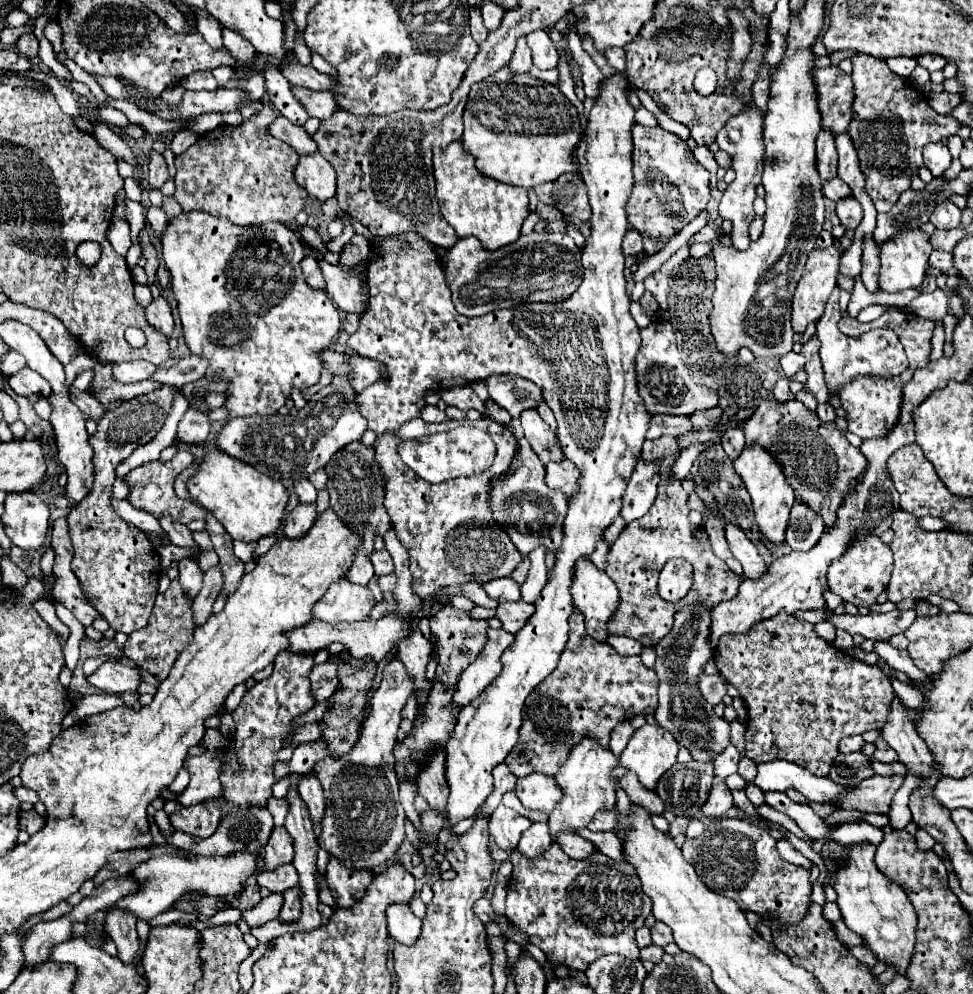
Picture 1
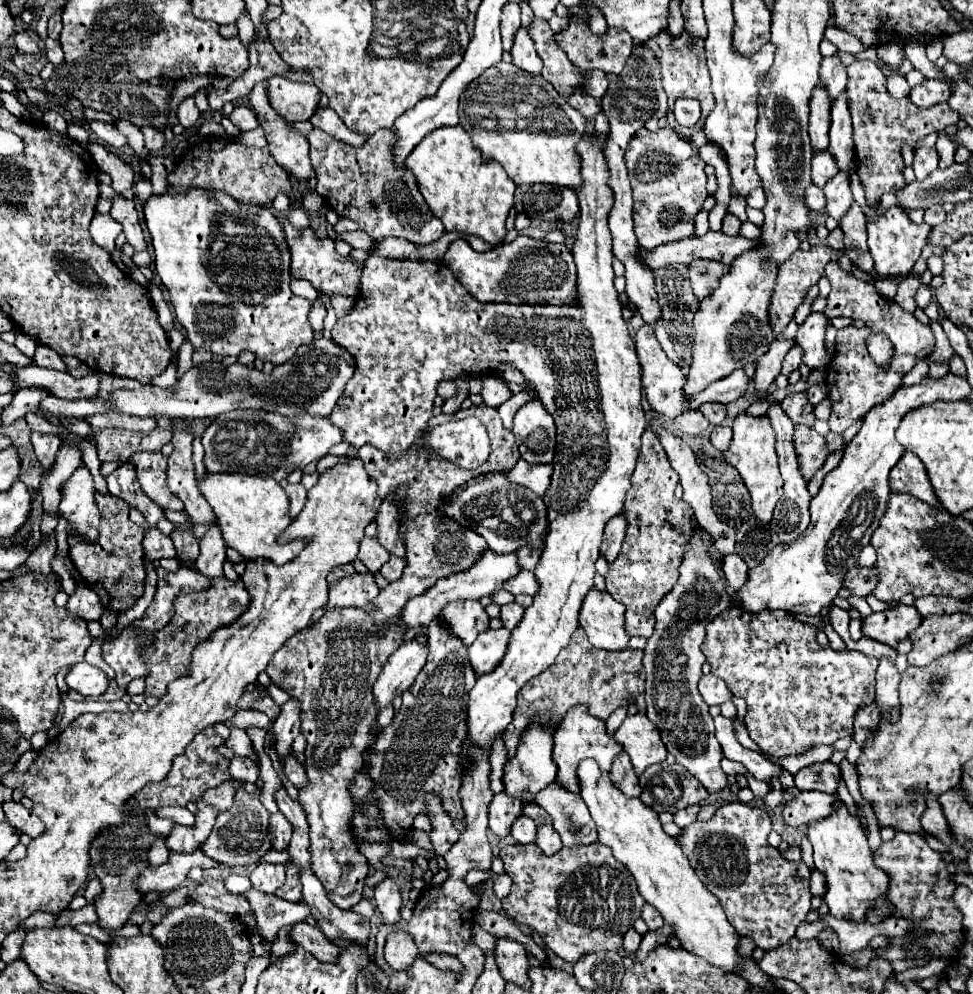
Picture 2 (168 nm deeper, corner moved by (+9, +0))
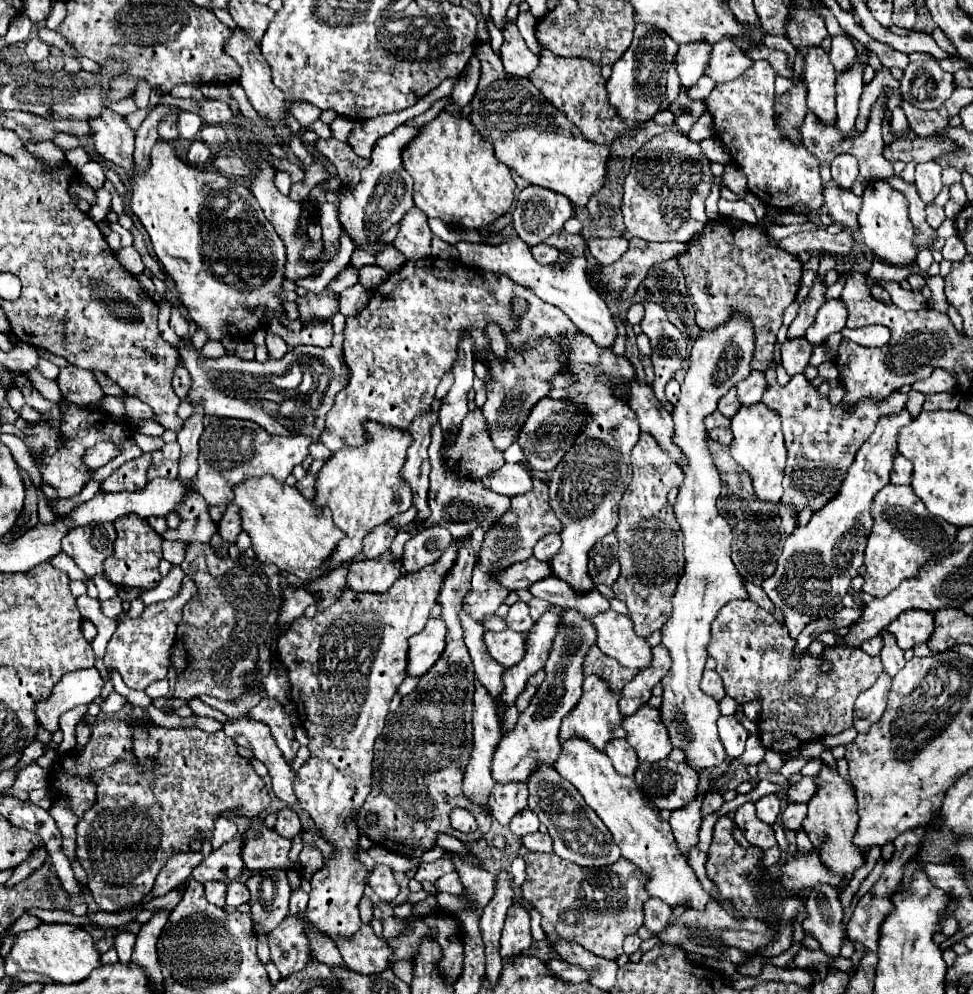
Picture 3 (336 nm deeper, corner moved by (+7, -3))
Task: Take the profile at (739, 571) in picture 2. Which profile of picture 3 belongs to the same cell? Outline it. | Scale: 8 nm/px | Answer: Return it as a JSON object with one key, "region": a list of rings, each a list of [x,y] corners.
{"region":[[[746,582],[746,590],[748,590],[748,598],[754,600],[758,606],[762,606],[762,608],[768,610],[768,612],[774,612],[774,610],[776,610],[776,606],[772,604],[772,600],[764,594],[764,590],[762,590],[760,586],[754,586],[754,584]]]}

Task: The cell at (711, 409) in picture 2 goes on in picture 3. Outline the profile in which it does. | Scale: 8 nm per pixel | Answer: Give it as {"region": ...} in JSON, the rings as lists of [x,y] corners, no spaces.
{"region":[[[732,388],[728,394],[724,394],[724,396],[720,398],[718,410],[720,410],[726,418],[732,418],[732,416],[740,410],[740,398],[738,398],[736,388]]]}

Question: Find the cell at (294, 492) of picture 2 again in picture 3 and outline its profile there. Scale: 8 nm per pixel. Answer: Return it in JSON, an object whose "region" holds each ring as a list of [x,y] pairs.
{"region":[[[306,474],[302,480],[298,480],[296,488],[298,488],[306,498],[314,498],[314,494],[316,494],[316,474]]]}

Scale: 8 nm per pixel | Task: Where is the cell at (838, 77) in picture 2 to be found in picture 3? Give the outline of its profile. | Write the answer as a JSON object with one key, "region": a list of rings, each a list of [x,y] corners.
{"region":[[[834,36],[832,38],[832,50],[830,50],[830,62],[834,64],[836,72],[846,70],[852,64],[852,58],[856,58],[856,48],[850,36]]]}

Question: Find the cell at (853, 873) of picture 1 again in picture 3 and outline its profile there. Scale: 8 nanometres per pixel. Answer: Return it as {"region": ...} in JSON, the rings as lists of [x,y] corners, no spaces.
{"region":[[[824,764],[820,772],[816,774],[816,784],[818,784],[818,790],[808,802],[808,816],[804,818],[802,826],[806,834],[810,836],[812,844],[820,850],[822,862],[828,868],[836,870],[836,874],[844,876],[844,882],[842,882],[842,888],[844,888],[850,882],[854,870],[858,870],[864,864],[864,856],[852,842],[856,826],[858,826],[856,794],[854,794],[854,788],[828,764]]]}

